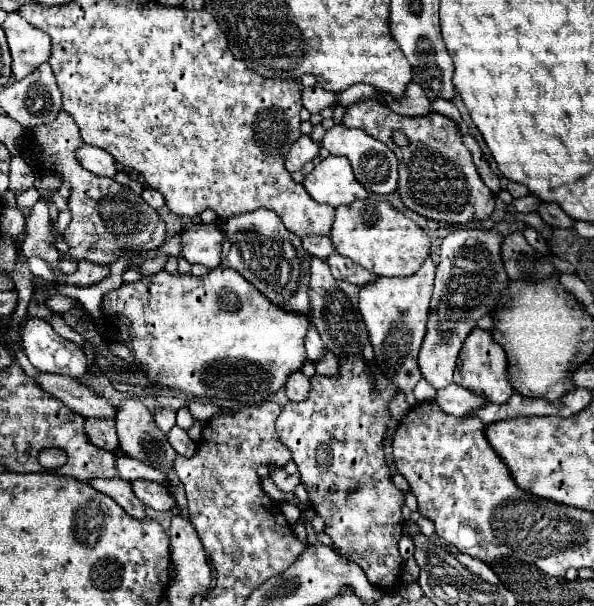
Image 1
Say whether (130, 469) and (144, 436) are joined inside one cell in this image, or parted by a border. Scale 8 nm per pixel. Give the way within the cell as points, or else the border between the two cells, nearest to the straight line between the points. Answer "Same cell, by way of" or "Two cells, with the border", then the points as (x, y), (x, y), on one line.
Two cells, with the border (123, 455), (132, 457), (137, 461), (142, 461), (145, 465), (150, 465), (166, 474)

